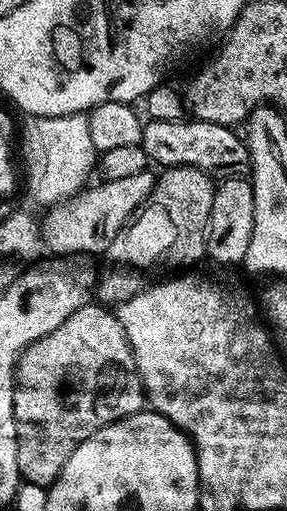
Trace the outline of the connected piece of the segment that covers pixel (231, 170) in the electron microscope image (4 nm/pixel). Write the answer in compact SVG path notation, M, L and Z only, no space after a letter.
M149 119L143 123L143 136L140 139L140 145L145 154L147 154L149 161L152 161L154 164L160 164L159 167L176 167L178 165L194 165L198 169L202 169L205 173L209 176L221 180L226 177L232 176L241 176L245 175L251 169L251 160L249 158L249 150L247 146L247 141L240 135L240 137L235 133L237 132L233 127L229 125L224 125L220 123L212 123L206 122L205 120L198 120L198 119L189 119L189 120L162 120L162 119Z

